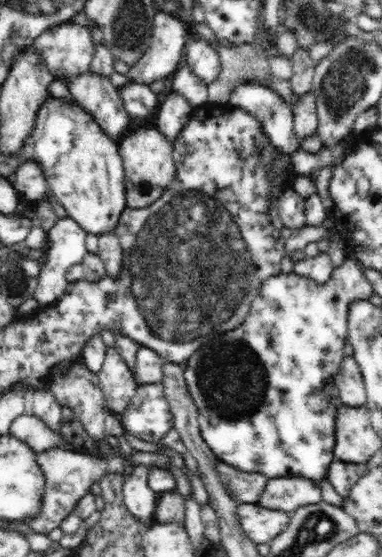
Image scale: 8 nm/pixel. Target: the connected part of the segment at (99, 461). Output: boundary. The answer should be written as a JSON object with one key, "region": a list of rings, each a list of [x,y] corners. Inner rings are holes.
{"region":[[[59,447],[37,453],[37,463],[41,466],[46,477],[46,491],[42,497],[40,510],[35,517],[22,519],[22,524],[28,524],[34,532],[48,535],[54,528],[62,524],[62,520],[72,514],[78,500],[90,492],[90,487],[94,482],[99,483],[102,476],[106,474],[124,474],[124,459],[118,449],[114,452],[95,454],[91,449],[87,452],[62,450]]]}

